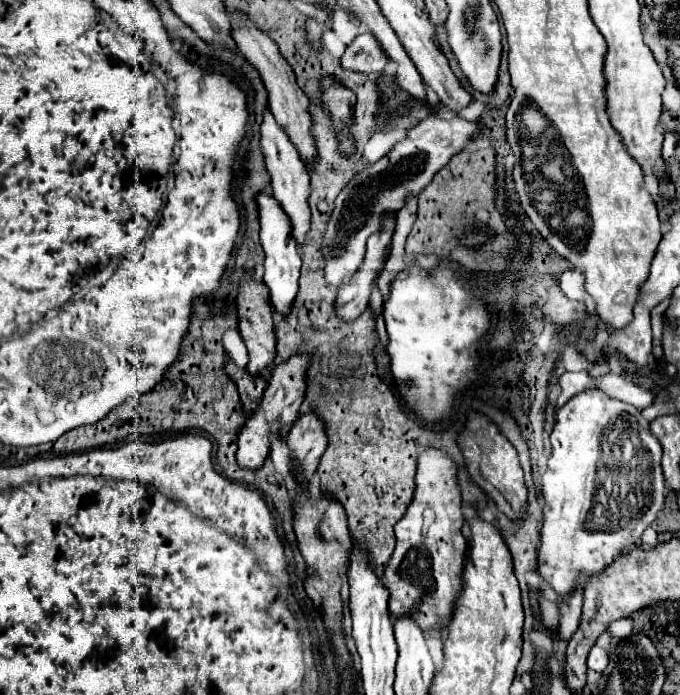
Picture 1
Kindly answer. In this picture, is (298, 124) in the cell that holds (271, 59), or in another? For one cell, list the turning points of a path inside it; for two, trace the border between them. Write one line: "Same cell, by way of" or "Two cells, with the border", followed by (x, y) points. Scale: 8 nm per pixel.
Same cell, by way of (287, 91)

